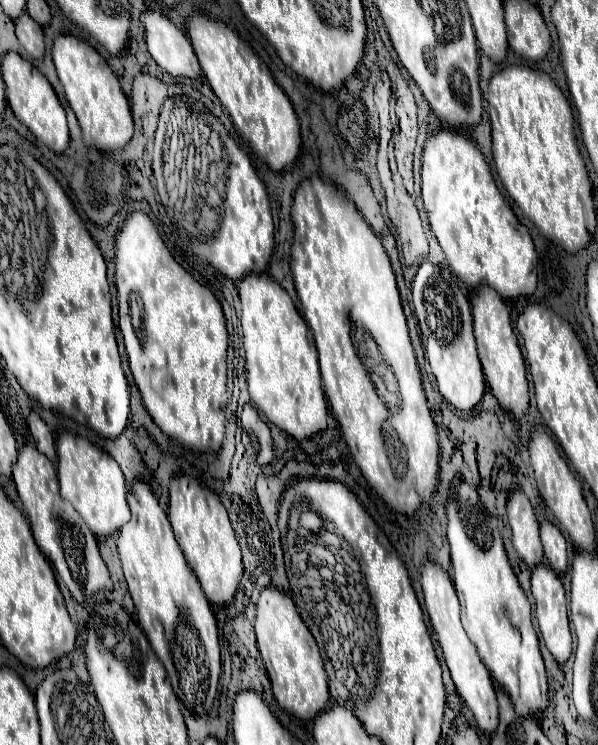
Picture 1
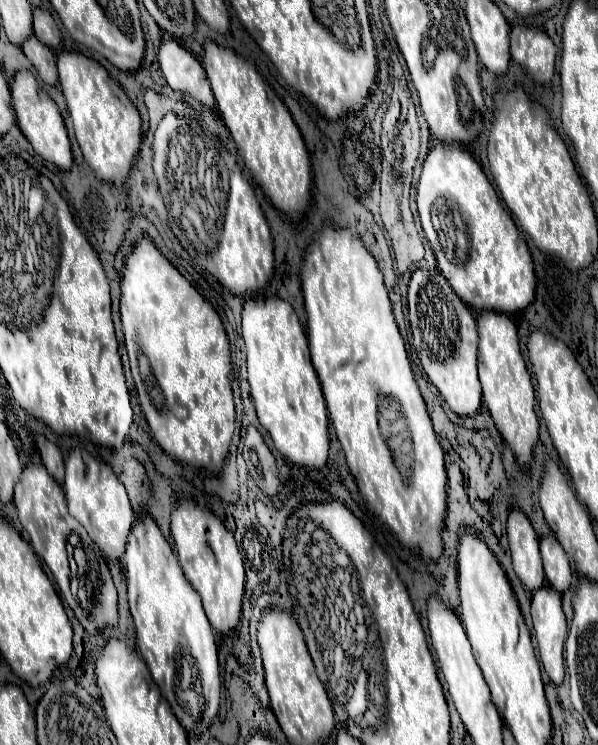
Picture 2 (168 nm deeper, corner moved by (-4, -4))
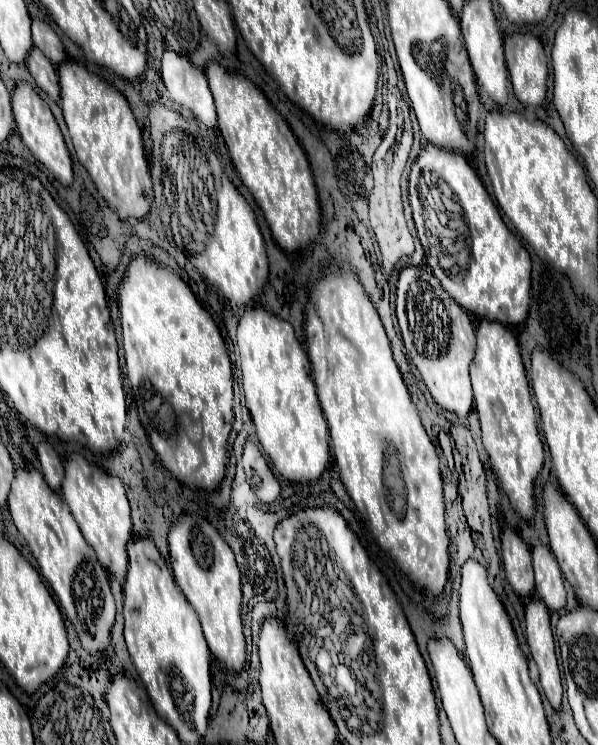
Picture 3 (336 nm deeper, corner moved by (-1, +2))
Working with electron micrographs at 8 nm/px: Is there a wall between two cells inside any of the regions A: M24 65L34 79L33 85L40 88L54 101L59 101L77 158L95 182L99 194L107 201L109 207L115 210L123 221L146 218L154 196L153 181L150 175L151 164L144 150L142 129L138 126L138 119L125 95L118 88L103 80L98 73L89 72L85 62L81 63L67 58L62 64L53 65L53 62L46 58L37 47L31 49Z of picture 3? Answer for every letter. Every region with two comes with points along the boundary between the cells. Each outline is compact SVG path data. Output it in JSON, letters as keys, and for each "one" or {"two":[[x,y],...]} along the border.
{"A":{"two":[[56,65],[58,83],[59,100]]}}

